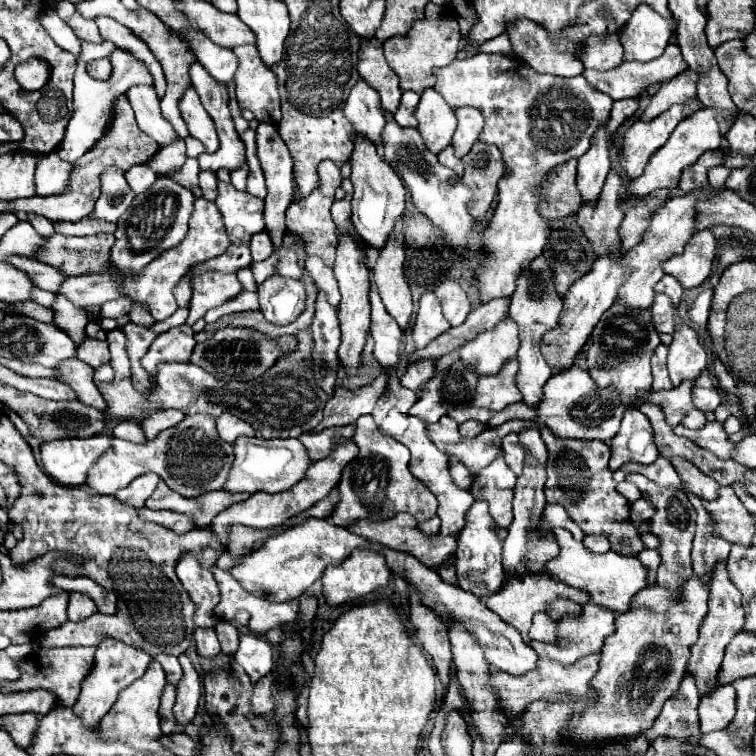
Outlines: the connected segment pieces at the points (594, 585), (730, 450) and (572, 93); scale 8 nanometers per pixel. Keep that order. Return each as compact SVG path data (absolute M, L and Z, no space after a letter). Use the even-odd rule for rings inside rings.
M541 525L539 529L541 529L541 535L551 533L555 537L555 541L559 543L559 555L545 563L545 573L555 577L557 581L563 581L567 585L581 587L581 589L589 591L591 597L595 599L595 603L609 607L617 613L623 613L629 609L631 597L637 591L641 591L643 587L647 587L647 579L645 579L647 571L639 563L637 557L625 557L615 551L595 555L593 551L587 551L587 547L583 547L581 541L575 541L567 529L551 527L551 525Z
M709 421L703 429L697 429L697 431L691 431L683 425L677 425L673 431L677 435L691 439L695 445L715 453L719 459L733 459L733 455L735 455L735 443L729 439L723 423L719 423L719 421Z
M479 53L467 59L455 59L447 67L437 67L433 73L437 77L435 89L453 109L461 105L471 105L481 111L481 115L485 117L485 127L479 135L479 141L497 145L503 155L505 167L509 169L509 175L501 177L499 181L499 203L483 239L483 249L487 251L487 259L477 267L481 301L489 301L495 297L509 297L515 291L515 279L531 263L531 259L541 255L553 231L547 219L543 219L543 215L539 213L539 205L543 201L539 193L541 185L557 165L569 159L577 159L589 149L589 141L595 129L609 119L613 99L589 87L583 75L571 79L541 75L537 71L531 71L531 67L523 65L519 59L507 55Z

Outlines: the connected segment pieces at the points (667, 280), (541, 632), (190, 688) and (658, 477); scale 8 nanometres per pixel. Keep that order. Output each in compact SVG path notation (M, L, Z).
M665 275L663 281L659 281L659 285L655 287L655 293L665 293L671 299L671 303L677 307L679 301L681 301L683 287L681 287L681 283L673 275Z
M537 613L529 631L531 641L543 641L543 643L559 643L557 637L557 623L549 619L547 613Z
M187 655L179 657L183 667L183 679L177 685L177 703L175 703L175 717L181 725L189 723L195 717L199 697L201 697L201 677L191 665Z
M659 457L655 463L651 463L651 465L625 465L623 467L625 471L639 471L639 473L643 473L645 477L649 477L651 481L655 481L657 485L661 485L661 487L665 487L665 483L667 483L667 487L677 487L677 489L681 489L681 479L679 479L679 475L673 471L673 467L671 467L671 463L667 461L667 459L663 459L663 457Z

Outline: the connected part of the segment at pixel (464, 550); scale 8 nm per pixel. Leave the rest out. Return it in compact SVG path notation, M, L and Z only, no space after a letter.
M475 499L475 503L465 515L465 527L457 535L455 569L457 569L459 587L463 587L463 591L469 591L477 597L487 597L499 591L499 587L505 583L505 573L501 567L501 547L503 543L495 529L495 521L487 511L487 501Z

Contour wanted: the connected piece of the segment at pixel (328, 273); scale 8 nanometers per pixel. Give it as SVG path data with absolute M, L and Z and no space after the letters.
M313 255L313 257L307 257L305 269L307 269L307 273L311 275L311 279L315 281L315 285L317 285L321 291L325 291L327 301L329 301L333 307L337 307L341 295L339 295L339 289L337 289L337 279L335 279L335 275L333 275L333 269L327 267L327 265L325 265L319 257L315 257L315 255Z

